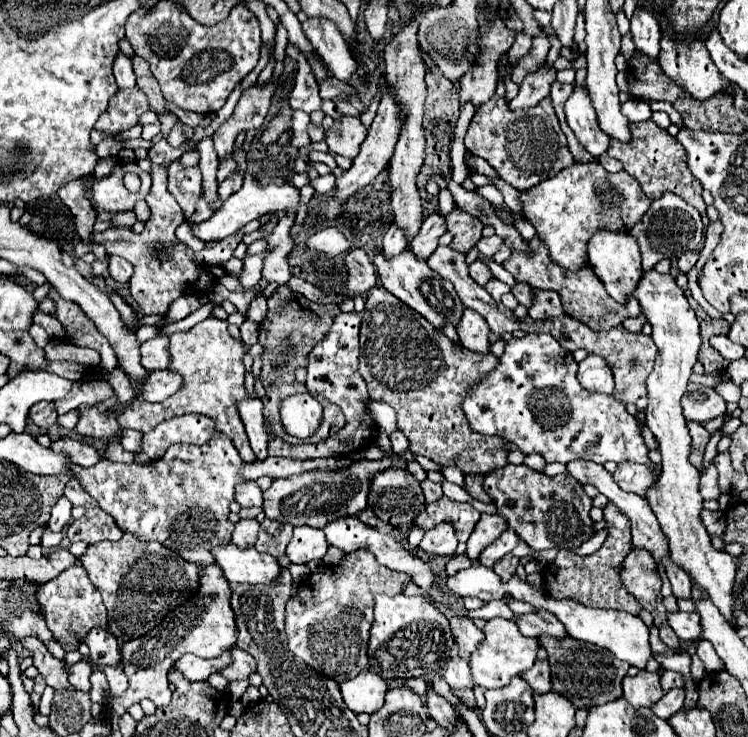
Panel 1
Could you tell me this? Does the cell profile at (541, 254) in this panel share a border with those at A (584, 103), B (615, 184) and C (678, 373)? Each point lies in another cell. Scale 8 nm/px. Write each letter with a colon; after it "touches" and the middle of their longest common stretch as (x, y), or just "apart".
A: apart
B: touches (554, 260)
C: touches (637, 302)

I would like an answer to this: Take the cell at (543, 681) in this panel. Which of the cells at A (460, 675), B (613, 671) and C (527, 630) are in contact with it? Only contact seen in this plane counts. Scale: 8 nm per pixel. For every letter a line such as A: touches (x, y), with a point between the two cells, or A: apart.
A: apart
B: touches (550, 674)
C: apart

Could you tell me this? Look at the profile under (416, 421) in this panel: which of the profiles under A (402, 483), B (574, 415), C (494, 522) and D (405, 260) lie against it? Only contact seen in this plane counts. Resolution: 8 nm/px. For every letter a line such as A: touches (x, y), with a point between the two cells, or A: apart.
A: apart
B: touches (463, 409)
C: apart
D: touches (409, 306)

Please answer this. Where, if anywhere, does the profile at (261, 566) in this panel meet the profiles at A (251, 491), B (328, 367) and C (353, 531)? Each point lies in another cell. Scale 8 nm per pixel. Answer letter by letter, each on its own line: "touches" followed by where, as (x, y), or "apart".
A: apart
B: apart
C: apart

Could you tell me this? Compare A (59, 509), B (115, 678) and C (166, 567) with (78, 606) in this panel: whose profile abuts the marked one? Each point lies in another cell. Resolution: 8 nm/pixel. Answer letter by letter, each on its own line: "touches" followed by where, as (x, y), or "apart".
A: apart
B: apart
C: touches (97, 590)

